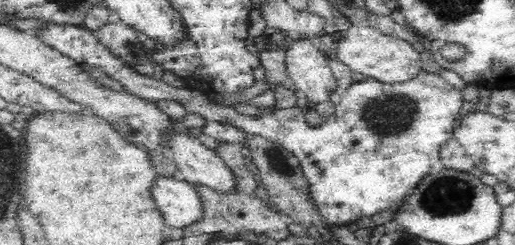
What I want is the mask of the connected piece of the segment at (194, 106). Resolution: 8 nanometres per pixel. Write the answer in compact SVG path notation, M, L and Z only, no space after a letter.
M49 23L38 32L38 39L46 45L57 49L63 55L73 59L81 65L89 65L95 69L101 77L117 81L124 89L131 91L139 97L149 101L173 100L183 104L185 110L192 114L199 114L206 121L217 120L229 123L250 133L251 136L261 136L295 154L301 163L301 170L311 183L310 194L314 197L318 212L330 225L341 226L357 222L364 217L371 217L393 203L400 204L411 189L419 186L419 183L431 171L431 167L440 161L442 145L454 137L453 129L459 120L459 110L463 105L463 95L459 89L449 85L441 75L420 71L410 81L381 82L375 78L365 78L358 83L349 85L342 90L341 102L335 105L334 113L320 126L309 126L305 119L305 110L301 107L288 109L276 109L268 115L249 117L237 113L233 107L224 107L209 99L209 95L198 90L190 90L185 87L177 88L159 79L159 76L143 75L133 69L131 65L123 61L123 58L115 56L108 48L105 48L94 35L93 31L83 25L67 25Z

